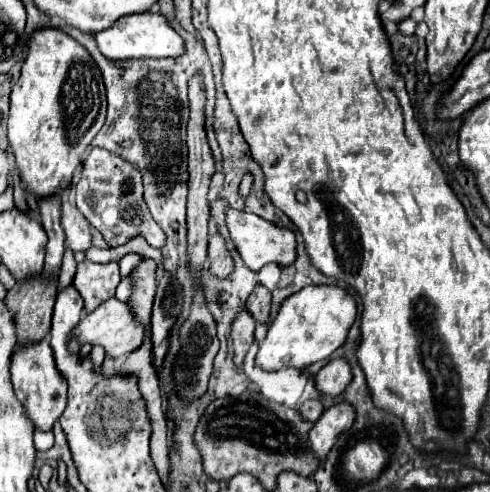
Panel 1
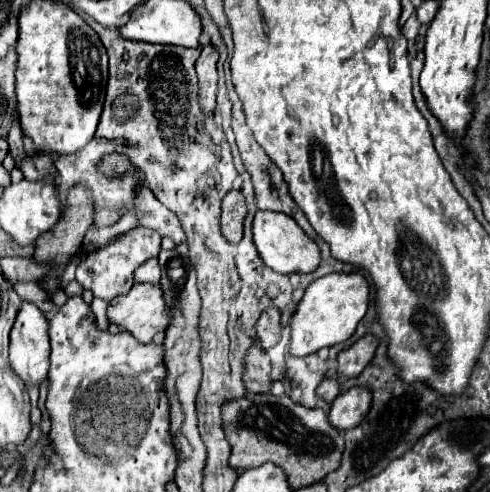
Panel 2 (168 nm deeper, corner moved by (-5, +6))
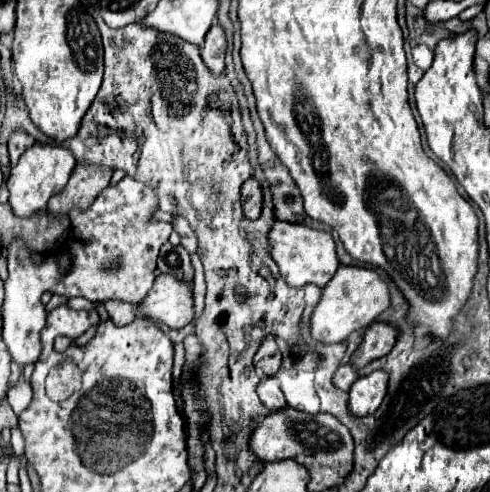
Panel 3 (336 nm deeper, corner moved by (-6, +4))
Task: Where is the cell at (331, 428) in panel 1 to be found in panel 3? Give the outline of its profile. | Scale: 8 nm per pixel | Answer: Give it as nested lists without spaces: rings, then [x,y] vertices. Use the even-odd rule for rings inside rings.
[[[376,370],[364,378],[358,378],[354,386],[348,392],[348,412],[356,418],[370,416],[378,410],[382,398],[386,396],[386,378],[388,374],[382,370]]]

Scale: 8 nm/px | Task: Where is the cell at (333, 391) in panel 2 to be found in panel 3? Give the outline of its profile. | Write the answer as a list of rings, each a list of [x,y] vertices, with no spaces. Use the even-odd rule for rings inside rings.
[[[342,364],[342,366],[336,370],[336,374],[334,374],[334,378],[332,378],[332,384],[334,384],[336,388],[348,392],[348,388],[352,386],[352,382],[354,382],[356,378],[358,378],[356,370],[354,370],[350,364]]]

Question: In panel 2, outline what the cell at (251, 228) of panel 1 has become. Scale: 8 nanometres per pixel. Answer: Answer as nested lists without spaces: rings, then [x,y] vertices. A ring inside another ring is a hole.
[[[259,210],[255,214],[255,220],[253,220],[253,240],[255,240],[255,246],[259,250],[261,260],[279,274],[285,274],[285,276],[289,276],[293,272],[307,274],[307,272],[315,272],[321,264],[321,250],[319,250],[317,242],[313,238],[309,238],[297,226],[297,222],[283,212]]]

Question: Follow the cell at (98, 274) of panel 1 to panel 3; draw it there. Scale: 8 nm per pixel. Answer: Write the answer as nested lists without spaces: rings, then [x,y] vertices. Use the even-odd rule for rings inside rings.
[[[124,176],[116,186],[108,186],[96,202],[84,210],[84,212],[72,212],[72,236],[66,242],[66,248],[72,254],[72,272],[62,276],[58,272],[58,266],[50,258],[50,254],[44,256],[42,264],[34,264],[30,260],[30,250],[22,246],[22,242],[14,242],[8,248],[8,280],[4,282],[6,288],[6,298],[2,304],[2,318],[4,318],[4,344],[12,356],[12,360],[20,366],[32,366],[42,352],[42,342],[40,342],[40,332],[46,326],[48,312],[42,304],[42,294],[46,291],[71,297],[82,297],[92,302],[104,302],[104,300],[120,300],[120,302],[130,302],[138,304],[146,298],[146,294],[152,288],[154,282],[154,270],[156,270],[156,260],[162,244],[168,240],[172,226],[168,222],[152,222],[150,214],[156,210],[156,194],[152,188],[144,186],[142,182],[136,182],[130,176]]]

